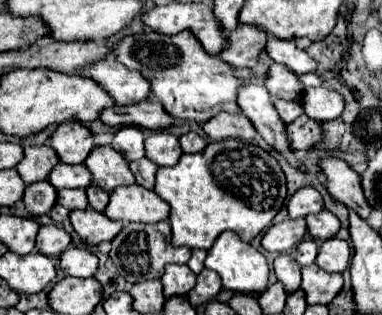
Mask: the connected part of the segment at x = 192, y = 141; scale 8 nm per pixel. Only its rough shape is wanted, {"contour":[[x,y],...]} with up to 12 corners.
{"contour":[[196,132],[180,138],[184,152],[200,152],[206,148],[206,138]]}

